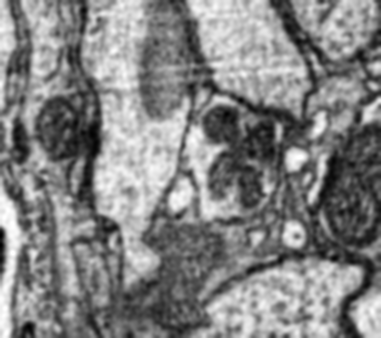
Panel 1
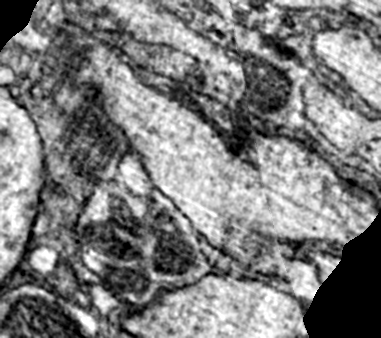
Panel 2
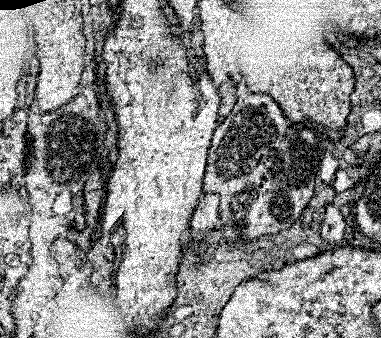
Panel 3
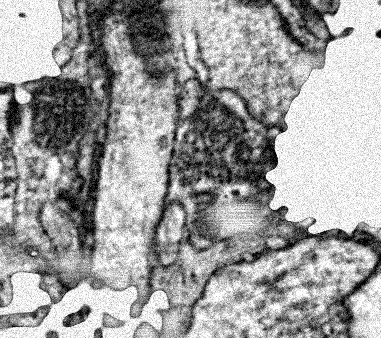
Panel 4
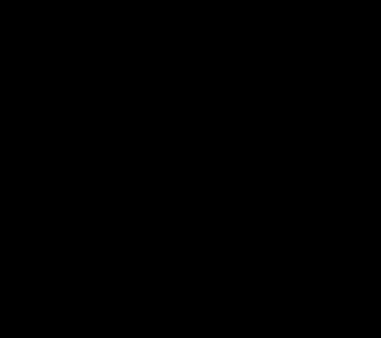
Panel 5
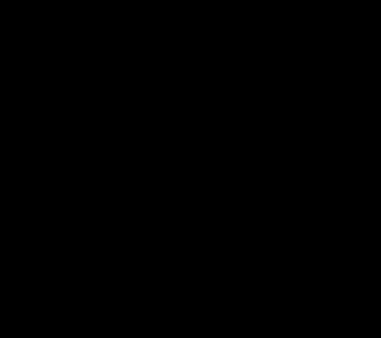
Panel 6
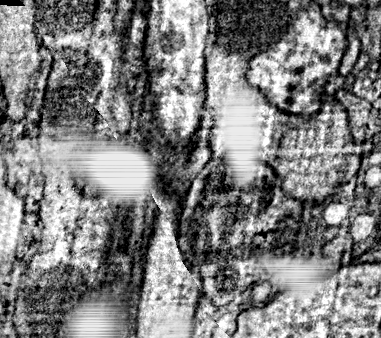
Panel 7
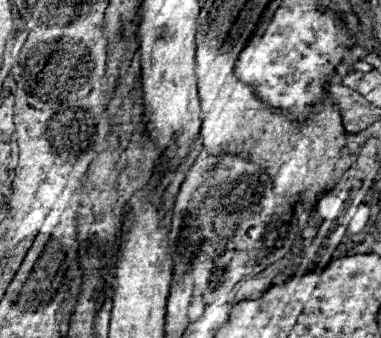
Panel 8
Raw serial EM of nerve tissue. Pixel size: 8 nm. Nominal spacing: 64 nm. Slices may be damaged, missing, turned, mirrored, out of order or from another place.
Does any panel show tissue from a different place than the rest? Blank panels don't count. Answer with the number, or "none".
none

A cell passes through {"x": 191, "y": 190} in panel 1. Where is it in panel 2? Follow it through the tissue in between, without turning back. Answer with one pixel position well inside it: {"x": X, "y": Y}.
{"x": 130, "y": 169}

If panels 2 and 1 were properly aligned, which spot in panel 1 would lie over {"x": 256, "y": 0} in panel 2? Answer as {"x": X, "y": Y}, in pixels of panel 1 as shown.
{"x": 13, "y": 202}

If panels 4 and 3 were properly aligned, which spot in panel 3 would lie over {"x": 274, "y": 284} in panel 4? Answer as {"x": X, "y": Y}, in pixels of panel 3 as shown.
{"x": 304, "y": 293}

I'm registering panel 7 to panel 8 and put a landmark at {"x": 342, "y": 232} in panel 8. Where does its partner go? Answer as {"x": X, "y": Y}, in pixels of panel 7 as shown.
{"x": 350, "y": 240}

